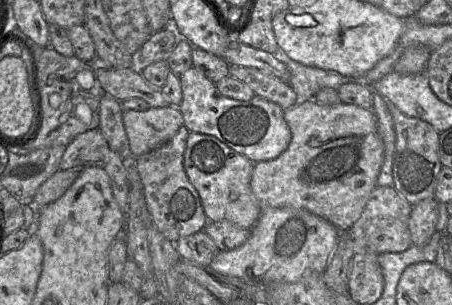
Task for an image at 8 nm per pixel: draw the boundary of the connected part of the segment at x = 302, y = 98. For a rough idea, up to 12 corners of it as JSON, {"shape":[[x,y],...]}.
{"shape":[[279,48],[276,58],[290,73],[298,104],[324,88],[337,90],[353,81],[335,71],[291,60]]}

